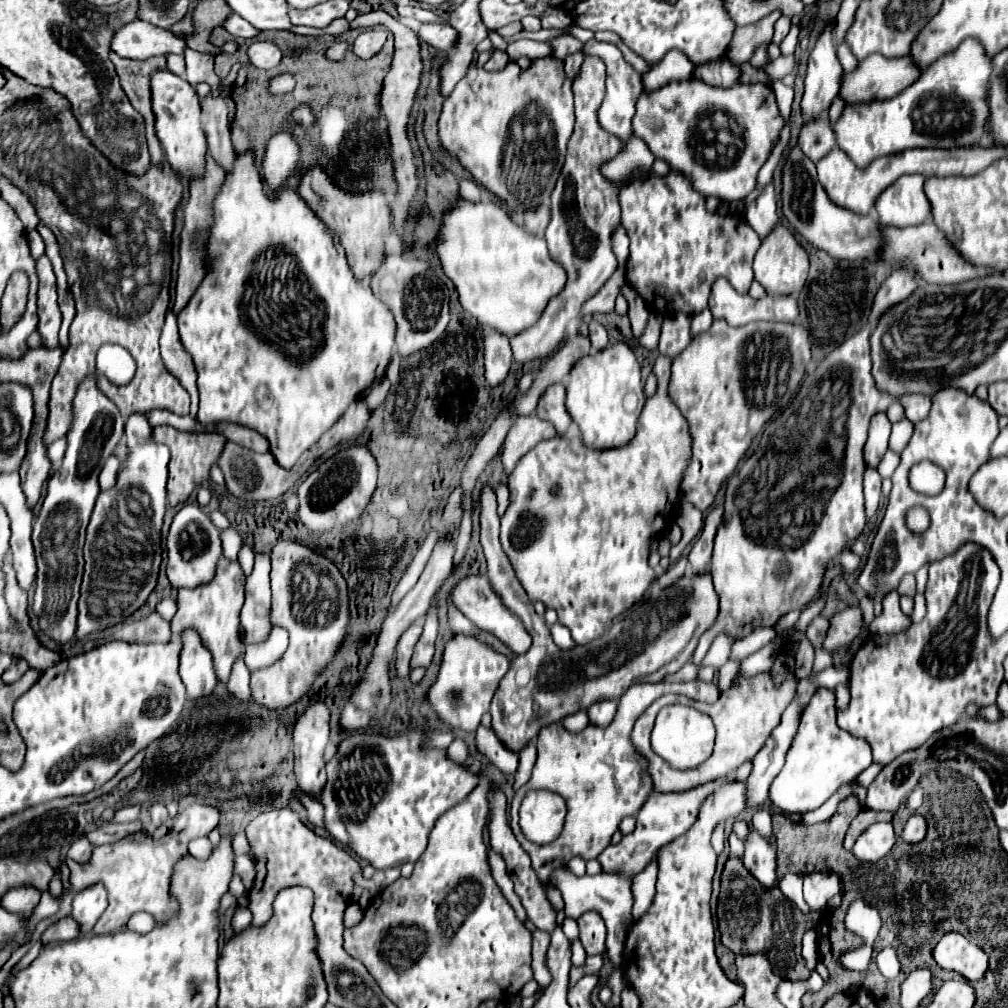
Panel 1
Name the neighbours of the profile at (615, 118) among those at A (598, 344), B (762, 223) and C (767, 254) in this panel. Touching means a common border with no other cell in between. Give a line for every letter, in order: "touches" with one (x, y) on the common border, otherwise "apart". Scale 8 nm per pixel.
A: apart
B: apart
C: apart

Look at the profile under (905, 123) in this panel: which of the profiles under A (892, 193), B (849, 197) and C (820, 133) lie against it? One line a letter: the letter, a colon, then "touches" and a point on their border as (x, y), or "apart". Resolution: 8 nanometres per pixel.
A: apart
B: touches (900, 151)
C: touches (835, 135)

